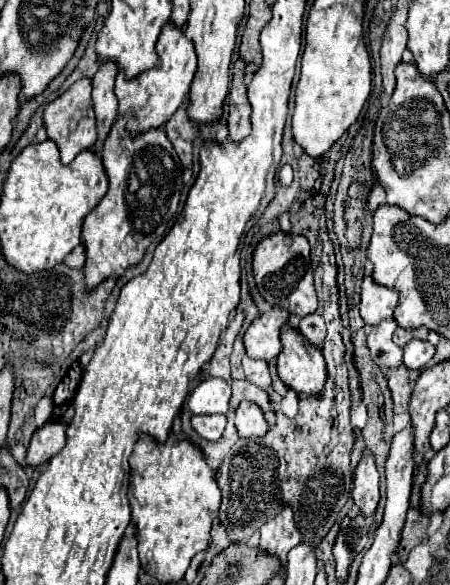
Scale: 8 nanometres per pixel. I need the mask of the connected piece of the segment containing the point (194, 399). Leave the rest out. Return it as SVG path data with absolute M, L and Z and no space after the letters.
M208 377L188 397L188 409L194 415L226 413L228 401L230 401L230 385L220 377Z

